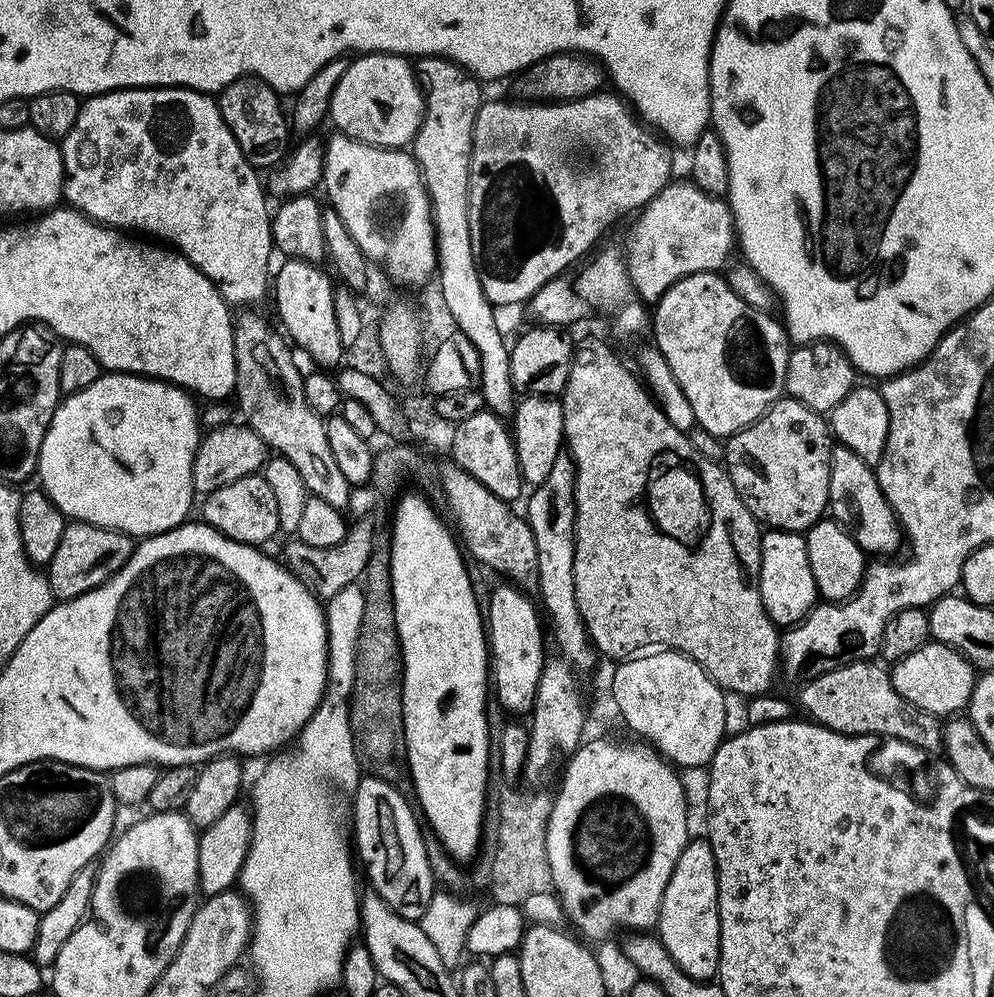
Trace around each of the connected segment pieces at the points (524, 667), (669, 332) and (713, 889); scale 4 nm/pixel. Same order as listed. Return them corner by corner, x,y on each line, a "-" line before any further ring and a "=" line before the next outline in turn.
502,583
504,584
498,585
493,590
488,604
486,600
486,639
490,645
490,680
494,685
495,699
500,701
505,713
524,712
524,714
528,714
531,713
532,706
536,702
538,682
542,678
544,669
546,632
542,627
542,616
537,605
536,608
532,605
533,597
529,593
521,591
514,583
=
699,272
674,282
674,286
670,286
660,295
660,299
654,305
654,311
656,313
653,316
651,313
650,316
650,332
652,328
653,334
656,335
656,340
654,340
655,347
659,348
666,358
670,370
674,370
674,378
678,378
678,386
682,386
682,394
686,394
686,398
690,398
690,407
694,409
694,418
699,431
709,432
712,436
720,436
719,438
733,436
735,432
740,432
746,426
753,424
775,400
779,400
785,395
784,383
786,382
790,337
783,323
777,317
775,320
775,315
763,312
746,302
742,302
742,298
738,298
738,294
734,294
734,290
723,275
715,272
=
706,838
689,839
682,850
678,862
674,866
674,874
670,874
670,882
666,884
666,894
662,898
658,935
662,946
678,962
678,966
690,978
711,981
720,971
720,915
718,914
718,870
714,862
714,850

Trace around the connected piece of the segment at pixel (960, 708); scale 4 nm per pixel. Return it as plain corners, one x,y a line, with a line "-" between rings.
929,642
914,650
914,654
906,654
906,658
895,661
891,665
890,675
894,690
898,690
906,702
921,712
929,712
933,718
952,718
967,709
974,694
978,669
957,648

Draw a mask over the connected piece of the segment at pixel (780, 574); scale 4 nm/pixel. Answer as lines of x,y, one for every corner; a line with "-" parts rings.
768,530
760,537
760,593
766,614
781,629
787,630
800,623
818,603
814,574
810,574
810,554
806,554
806,542
799,532

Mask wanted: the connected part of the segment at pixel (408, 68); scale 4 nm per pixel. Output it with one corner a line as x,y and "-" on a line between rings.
363,53
355,57
348,65
346,72
339,79
338,86
335,87
331,94
331,102
329,104
329,119
331,123
335,123
335,128
339,133
349,136
354,140
362,141
364,144
378,145
380,148
399,148
403,149
414,141
417,130
421,126
422,118
424,117
424,95
423,89
420,87
419,79
415,73
413,65
402,56
395,53

